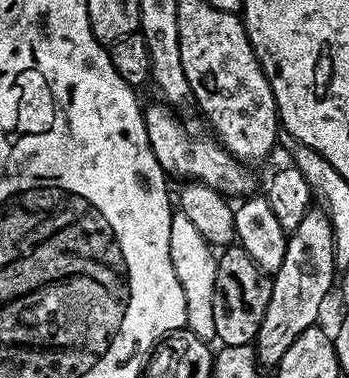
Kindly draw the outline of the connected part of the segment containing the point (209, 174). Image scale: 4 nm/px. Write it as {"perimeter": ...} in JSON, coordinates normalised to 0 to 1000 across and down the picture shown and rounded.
{"perimeter":[[[447,267],[413,286],[415,339],[433,373],[433,394],[473,450],[476,466],[510,463],[519,479],[562,479],[593,489],[648,521],[713,521],[728,513],[736,474],[725,466],[728,444],[676,421],[648,389],[607,354],[590,352],[579,368],[550,368],[530,357],[530,336],[504,315],[499,296],[470,270]]]}

